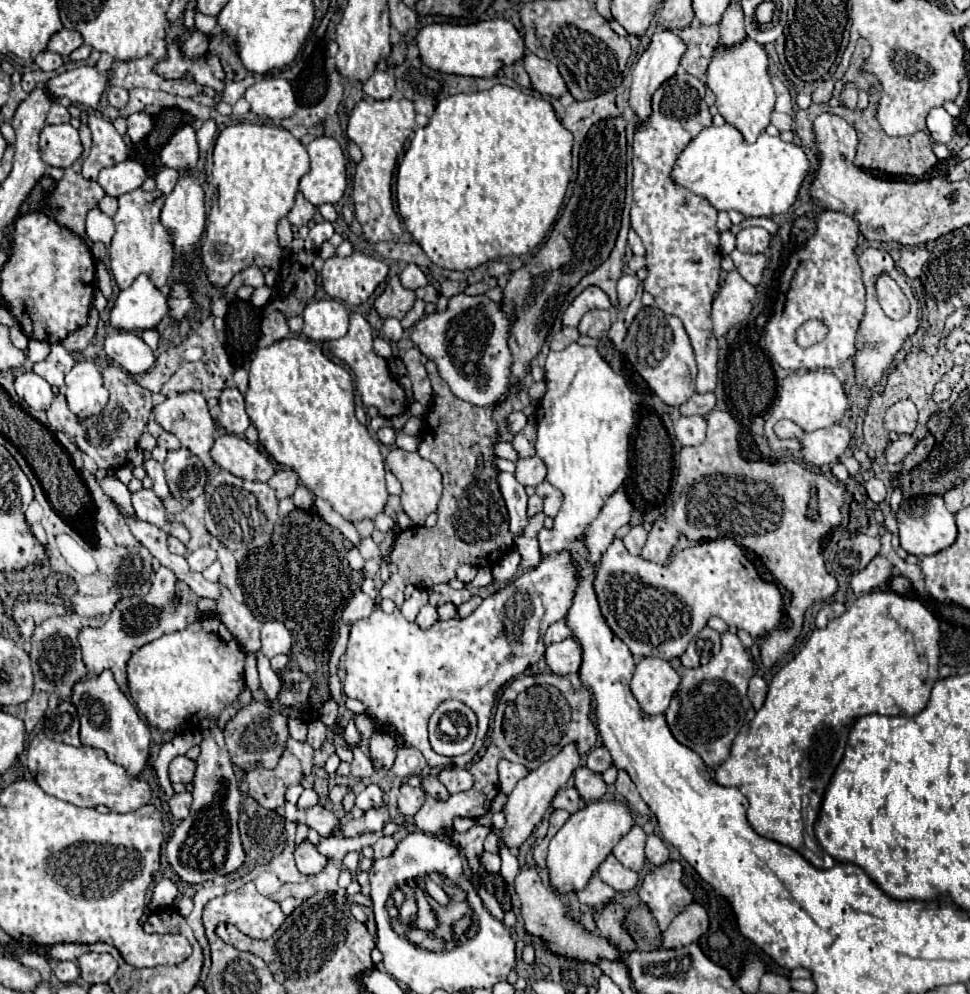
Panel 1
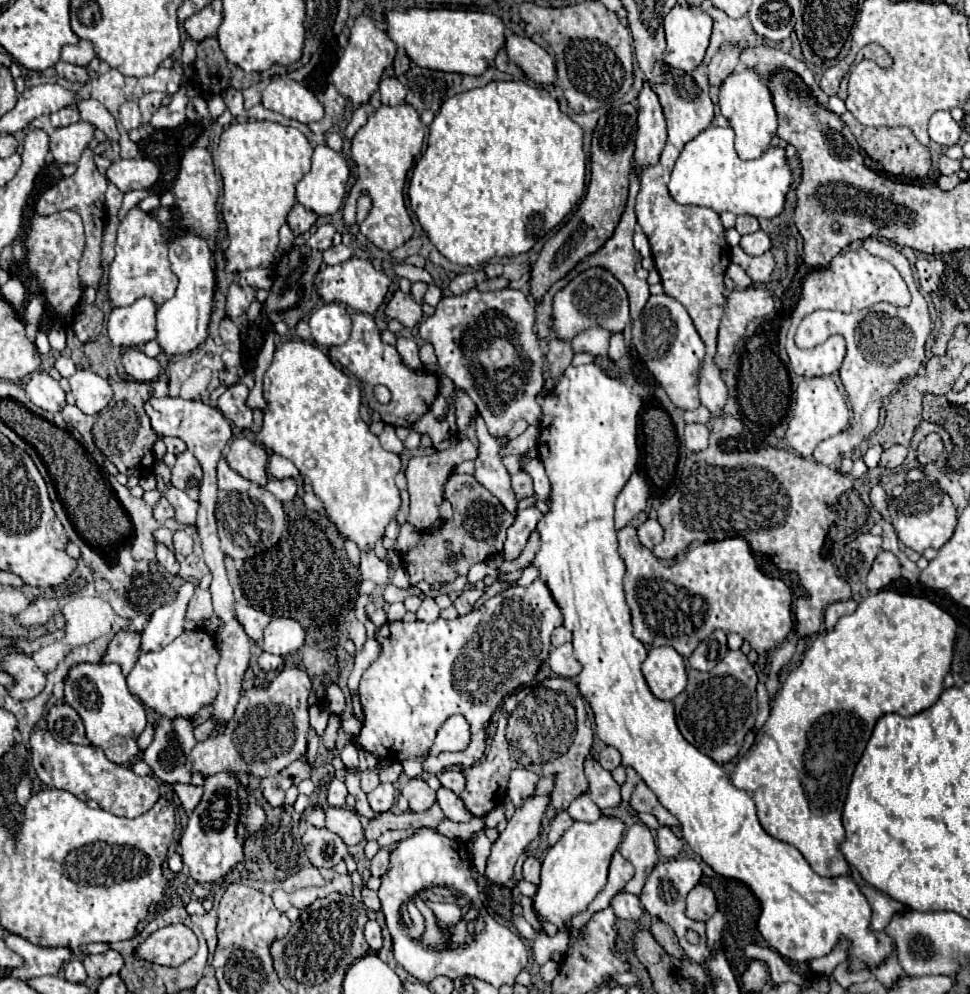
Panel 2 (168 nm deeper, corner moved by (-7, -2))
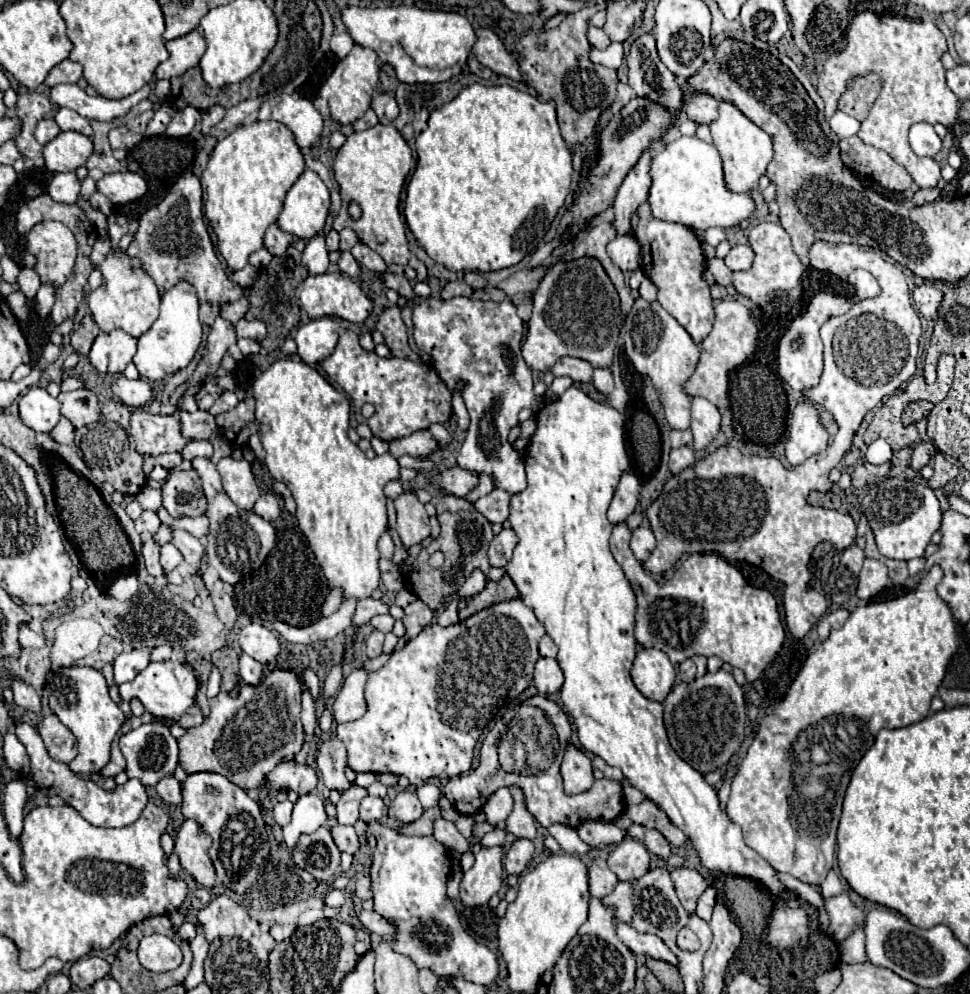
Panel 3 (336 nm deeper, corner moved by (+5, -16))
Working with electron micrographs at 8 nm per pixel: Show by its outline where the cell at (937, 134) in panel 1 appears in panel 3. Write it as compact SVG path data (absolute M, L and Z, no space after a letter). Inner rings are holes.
M926 122L914 124L910 128L908 140L910 140L910 148L918 156L936 156L940 152L940 148L942 148L942 140L934 132L934 128L930 124L926 124Z

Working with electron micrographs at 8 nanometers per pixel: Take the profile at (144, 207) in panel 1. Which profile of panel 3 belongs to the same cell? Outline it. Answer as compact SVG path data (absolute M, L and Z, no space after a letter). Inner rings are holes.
M124 250L106 256L106 262L102 264L104 282L98 290L90 292L88 296L90 312L100 332L112 332L120 328L128 332L130 336L140 338L156 322L158 306L160 306L160 292L154 280L146 272L142 272L138 266L140 262L136 258L128 258Z

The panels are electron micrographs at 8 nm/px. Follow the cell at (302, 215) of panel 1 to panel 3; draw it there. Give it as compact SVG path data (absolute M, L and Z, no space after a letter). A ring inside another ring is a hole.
M272 224L264 234L264 248L272 256L282 256L290 244L292 244L292 234L282 232L276 224Z

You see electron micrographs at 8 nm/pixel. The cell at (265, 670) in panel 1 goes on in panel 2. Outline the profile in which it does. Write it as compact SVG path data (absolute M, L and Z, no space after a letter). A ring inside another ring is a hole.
M234 602L234 610L236 610L236 620L244 626L244 632L260 646L260 634L264 632L264 626L268 626L270 616L254 610L252 606L242 606L238 602Z

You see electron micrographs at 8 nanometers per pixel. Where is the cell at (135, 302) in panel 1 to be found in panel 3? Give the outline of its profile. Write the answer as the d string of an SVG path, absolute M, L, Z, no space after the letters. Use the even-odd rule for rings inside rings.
M114 330L110 334L98 334L88 360L100 374L120 374L132 362L134 354L136 338L124 330Z

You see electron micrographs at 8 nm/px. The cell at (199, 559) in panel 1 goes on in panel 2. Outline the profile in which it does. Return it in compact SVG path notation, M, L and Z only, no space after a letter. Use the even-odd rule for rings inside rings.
M186 578L176 588L176 596L152 614L150 622L142 632L142 652L160 650L184 632L188 602L192 600L196 586L198 586L198 580Z

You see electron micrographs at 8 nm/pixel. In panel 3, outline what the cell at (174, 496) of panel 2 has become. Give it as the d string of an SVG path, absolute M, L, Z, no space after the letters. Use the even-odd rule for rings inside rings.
M174 530L172 544L182 552L184 560L196 570L196 574L200 574L200 568L202 568L200 562L202 562L202 556L206 554L204 544L198 538L194 538L188 532L184 532L184 530Z

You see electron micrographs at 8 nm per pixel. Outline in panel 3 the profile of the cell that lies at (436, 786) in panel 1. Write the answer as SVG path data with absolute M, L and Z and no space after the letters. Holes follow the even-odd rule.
M440 818L440 820L436 820L434 822L434 838L440 842L440 844L444 844L446 848L454 848L454 850L458 850L458 852L462 852L462 854L466 854L468 850L470 850L470 840L466 840L458 830L456 830L456 826L452 824L452 822L448 822L448 820L444 820L444 818Z

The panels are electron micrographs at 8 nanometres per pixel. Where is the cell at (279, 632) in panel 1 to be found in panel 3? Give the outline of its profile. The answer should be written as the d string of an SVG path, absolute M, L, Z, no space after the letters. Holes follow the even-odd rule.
M248 624L240 630L240 646L254 660L268 664L274 662L280 652L280 642L272 630L262 624Z

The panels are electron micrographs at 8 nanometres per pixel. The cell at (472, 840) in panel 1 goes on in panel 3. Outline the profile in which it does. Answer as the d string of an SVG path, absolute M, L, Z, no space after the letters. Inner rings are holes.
M500 788L496 790L484 804L484 812L486 812L486 822L488 824L500 824L504 822L510 812L514 808L514 800L512 800L512 792L508 788Z

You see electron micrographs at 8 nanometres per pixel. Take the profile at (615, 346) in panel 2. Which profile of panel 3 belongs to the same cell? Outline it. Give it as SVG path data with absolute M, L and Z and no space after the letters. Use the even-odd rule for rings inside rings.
M596 368L596 370L594 370L594 380L592 380L592 384L594 384L596 390L600 390L602 394L608 396L608 394L612 392L612 388L614 388L610 370L608 370L608 368Z

